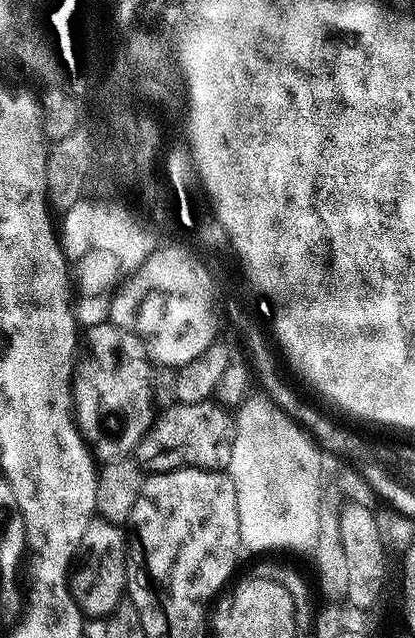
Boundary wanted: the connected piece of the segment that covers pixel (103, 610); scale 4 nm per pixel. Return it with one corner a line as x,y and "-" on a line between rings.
95,519
91,521
90,526
88,527
88,531
84,531
84,539
78,548
76,564
73,566
69,579
70,593
73,595
75,603
78,604
78,610
80,610
82,613
83,618
90,619
90,617
99,617
99,619
105,619
110,616
110,613
114,610
115,607
123,604
125,597
122,596
124,596
126,593
126,541
128,545
128,537
125,532
123,532
124,534
122,534
122,532
123,530
119,528
119,526
111,524
110,521
103,521
101,519

